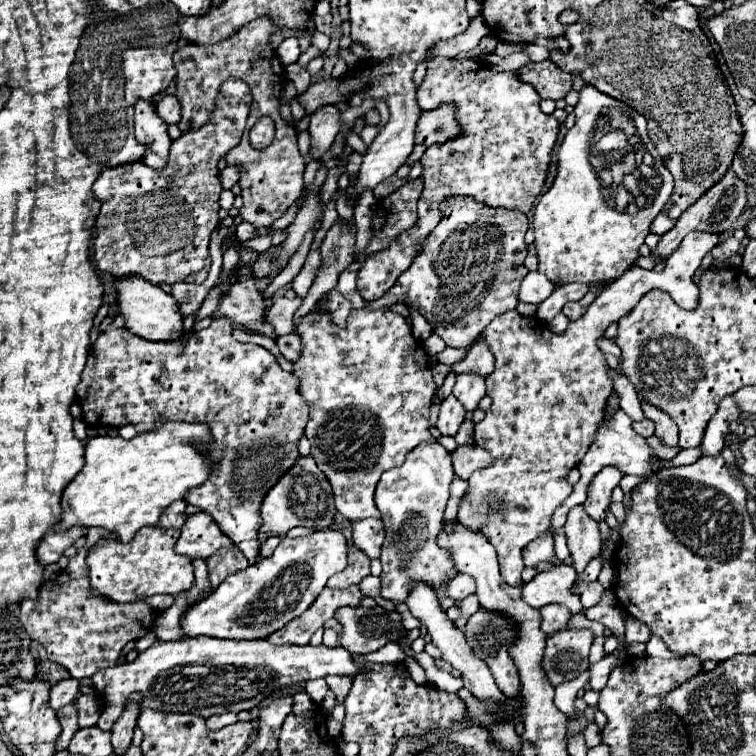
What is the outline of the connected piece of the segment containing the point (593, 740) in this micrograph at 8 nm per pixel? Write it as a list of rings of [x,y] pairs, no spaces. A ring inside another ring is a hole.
[[[589,722],[589,726],[583,731],[586,746],[592,748],[601,743],[600,729],[595,722]]]

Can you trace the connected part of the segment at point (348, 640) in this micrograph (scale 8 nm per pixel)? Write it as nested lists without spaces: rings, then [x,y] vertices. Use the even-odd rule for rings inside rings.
[[[339,608],[335,618],[343,626],[341,646],[351,654],[365,654],[383,648],[387,642],[397,642],[401,634],[401,614],[375,608]]]

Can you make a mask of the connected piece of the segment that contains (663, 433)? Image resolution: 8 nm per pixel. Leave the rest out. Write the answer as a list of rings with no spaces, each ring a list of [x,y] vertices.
[[[641,400],[641,408],[643,414],[655,422],[655,436],[659,436],[667,446],[677,446],[677,424],[671,420],[671,416],[645,400]]]

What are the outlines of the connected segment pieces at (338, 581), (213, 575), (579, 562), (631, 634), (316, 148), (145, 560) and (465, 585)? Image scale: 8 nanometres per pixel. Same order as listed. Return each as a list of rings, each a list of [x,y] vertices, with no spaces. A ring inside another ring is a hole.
[[[351,546],[349,554],[347,554],[347,568],[339,574],[335,574],[327,586],[329,588],[347,588],[353,584],[359,584],[365,576],[369,576],[369,558],[367,554],[363,554],[359,548]]]
[[[235,546],[223,548],[223,550],[215,552],[213,556],[209,556],[209,558],[207,558],[207,568],[209,568],[209,582],[211,582],[211,586],[209,586],[209,590],[205,592],[205,596],[211,594],[211,592],[215,592],[217,586],[219,586],[229,574],[235,574],[235,572],[239,572],[239,570],[245,570],[247,566],[249,566],[247,558],[245,558],[245,556],[241,554],[241,550],[235,548]]]
[[[575,506],[567,516],[565,536],[567,536],[567,548],[573,558],[573,568],[575,572],[583,572],[585,566],[601,552],[599,526],[597,522],[591,522],[591,518],[587,518],[583,506]]]
[[[627,618],[627,620],[625,620],[625,642],[627,642],[627,646],[629,646],[631,642],[647,644],[651,636],[653,636],[651,630],[649,630],[643,622],[639,622],[639,620],[635,620],[635,618]]]
[[[323,106],[311,116],[311,156],[313,160],[321,160],[325,152],[331,148],[337,132],[339,132],[339,110],[335,106]]]
[[[143,528],[127,544],[115,538],[99,540],[87,554],[87,568],[91,580],[91,594],[99,594],[111,602],[137,602],[155,594],[177,596],[189,590],[195,582],[193,566],[187,556],[175,552],[175,542],[179,540],[177,528]]]
[[[459,574],[455,576],[449,584],[447,584],[447,594],[453,598],[453,600],[463,600],[471,594],[475,594],[475,580],[469,576],[469,574]]]

